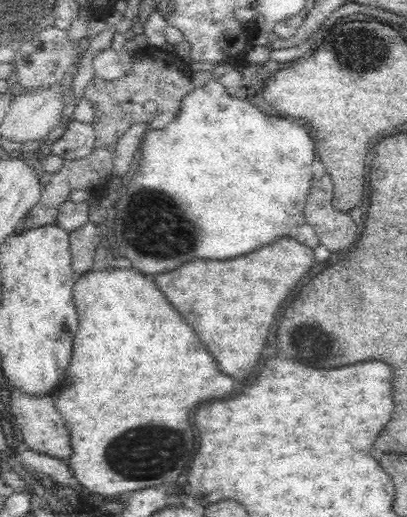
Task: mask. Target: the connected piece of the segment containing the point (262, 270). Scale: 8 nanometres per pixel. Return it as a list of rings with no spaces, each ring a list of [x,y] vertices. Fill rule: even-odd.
[[[282,237],[238,259],[194,259],[174,271],[153,277],[158,289],[204,341],[206,349],[218,361],[222,373],[234,379],[246,379],[258,365],[282,301],[296,289],[304,273],[312,269],[312,263],[313,249],[308,249],[296,239]]]

